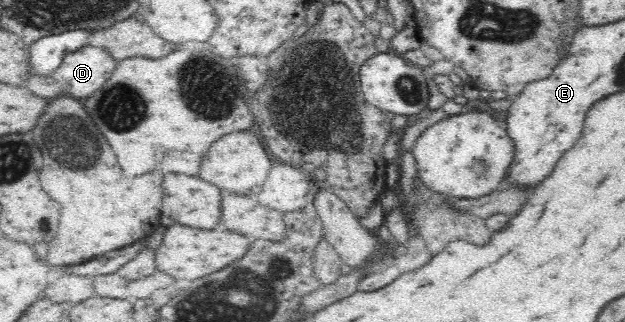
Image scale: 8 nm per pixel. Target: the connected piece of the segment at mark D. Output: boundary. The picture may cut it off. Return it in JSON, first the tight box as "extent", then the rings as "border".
{"extent":[50,44,116,100],"border":[[[96,44],[70,52],[59,66],[50,76],[56,78],[70,96],[84,100],[102,88],[102,84],[112,76],[116,62],[106,49]]]}

